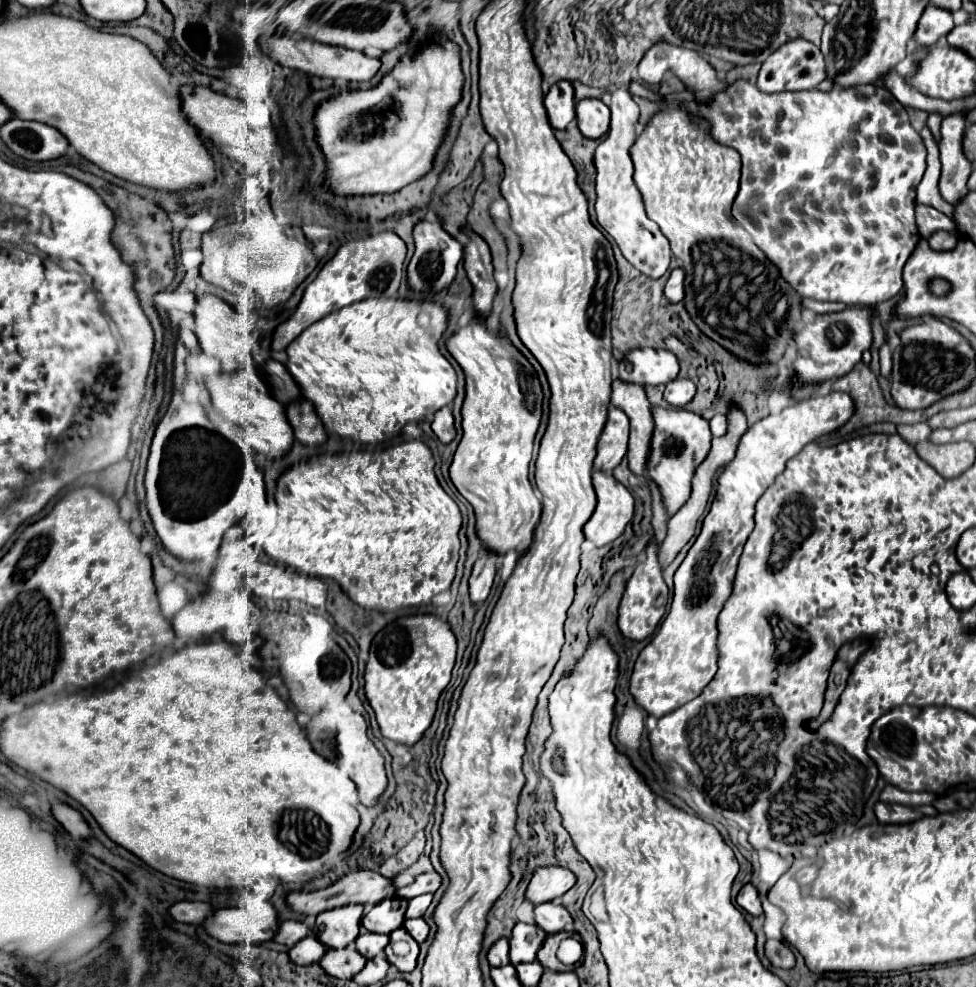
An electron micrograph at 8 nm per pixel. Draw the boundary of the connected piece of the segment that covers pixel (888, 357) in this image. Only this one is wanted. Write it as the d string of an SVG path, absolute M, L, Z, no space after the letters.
M885 341L879 350L879 364L880 375L889 380L889 378L891 378L892 370L892 351L890 350L888 341Z

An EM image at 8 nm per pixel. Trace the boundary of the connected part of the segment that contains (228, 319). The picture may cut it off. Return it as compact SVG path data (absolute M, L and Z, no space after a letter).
M205 294L203 298L197 300L195 306L195 336L201 344L201 350L213 358L217 358L223 366L223 374L233 374L241 370L243 366L249 366L251 362L243 362L251 354L253 346L253 336L251 336L251 326L243 328L239 322L239 314L225 304L221 298Z

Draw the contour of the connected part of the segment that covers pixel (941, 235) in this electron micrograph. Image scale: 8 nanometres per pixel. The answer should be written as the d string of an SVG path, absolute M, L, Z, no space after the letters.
M945 230L935 232L935 234L929 238L929 246L933 246L933 250L947 250L949 246L953 246L951 234L947 234Z

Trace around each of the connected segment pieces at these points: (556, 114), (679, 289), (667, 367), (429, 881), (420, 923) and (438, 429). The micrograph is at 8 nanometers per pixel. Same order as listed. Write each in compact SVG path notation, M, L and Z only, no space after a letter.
M559 80L551 86L549 94L545 96L547 116L553 128L565 130L575 120L575 88L569 80Z
M675 268L665 284L665 296L669 302L681 302L683 300L683 278L685 272L681 268Z
M641 348L631 350L623 360L619 360L619 380L629 384L667 384L675 380L679 372L677 358L667 350Z
M437 872L419 874L413 884L409 884L405 888L397 888L397 896L411 900L411 898L415 898L419 894L425 894L425 892L431 892L433 894L433 892L437 892L439 886L441 886L441 876Z
M415 918L415 920L405 920L405 926L403 926L419 944L423 944L429 936L429 924L423 920L423 918Z
M449 406L441 408L437 414L435 414L435 420L433 420L433 432L437 434L439 440L453 440L455 438L455 426L453 426L453 414L449 410Z

